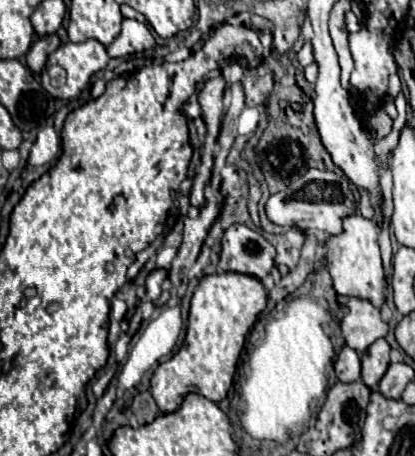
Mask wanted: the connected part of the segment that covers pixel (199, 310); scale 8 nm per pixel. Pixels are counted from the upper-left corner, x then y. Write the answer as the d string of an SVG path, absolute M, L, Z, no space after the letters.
M225 272L225 274L211 274L205 276L193 298L187 322L187 336L183 346L171 360L157 366L151 376L151 396L159 406L159 414L177 412L183 398L187 394L203 394L211 402L221 402L235 376L237 360L245 344L245 336L255 324L259 312L267 304L267 294L263 284L245 274Z

